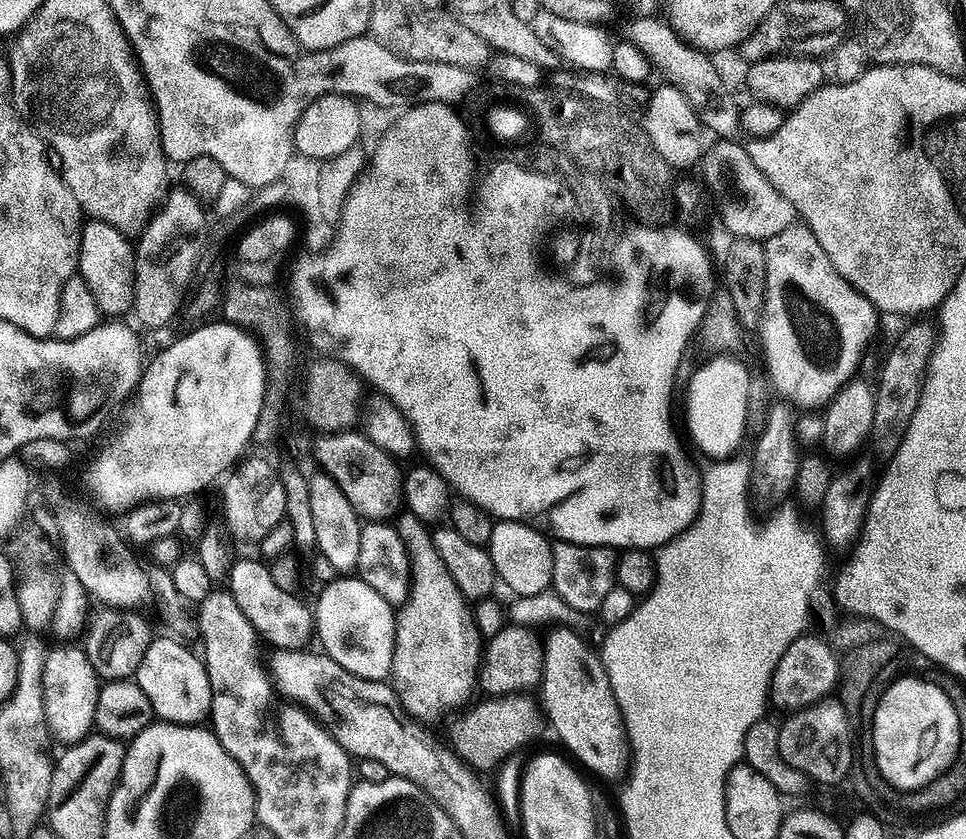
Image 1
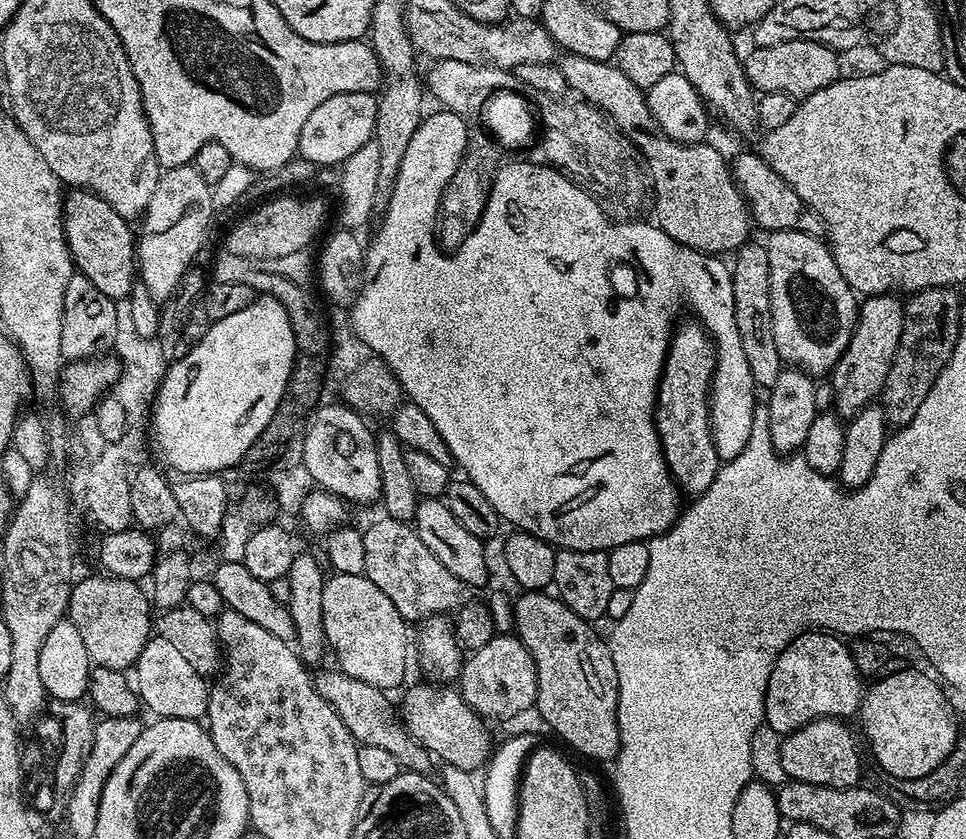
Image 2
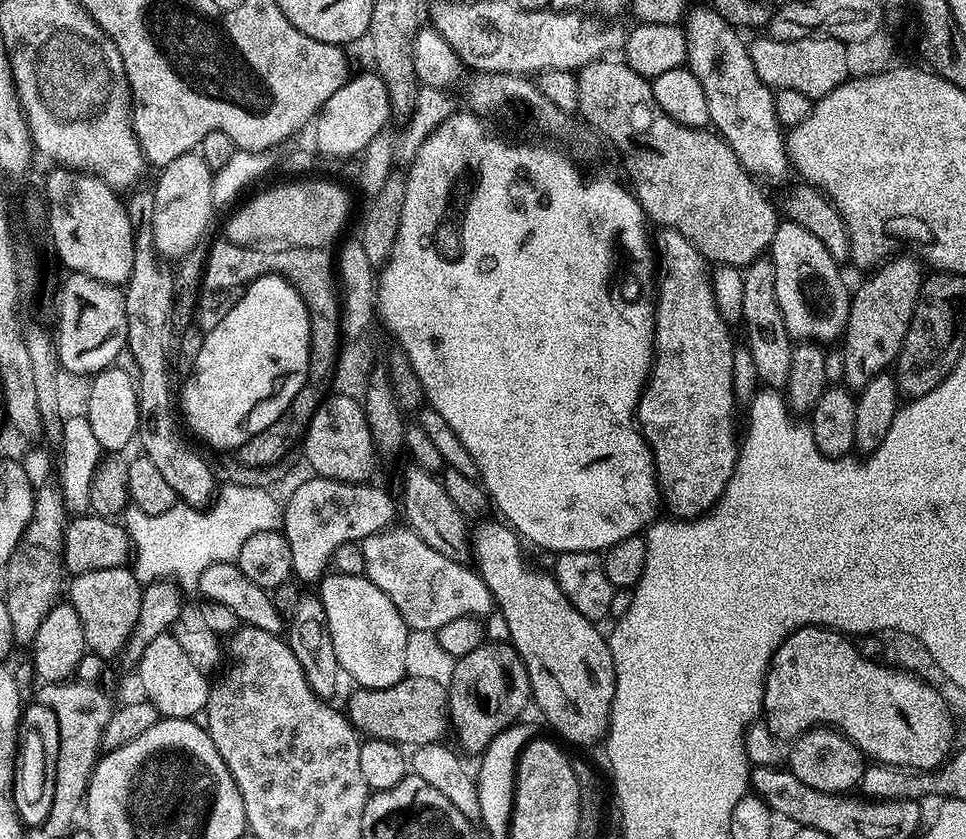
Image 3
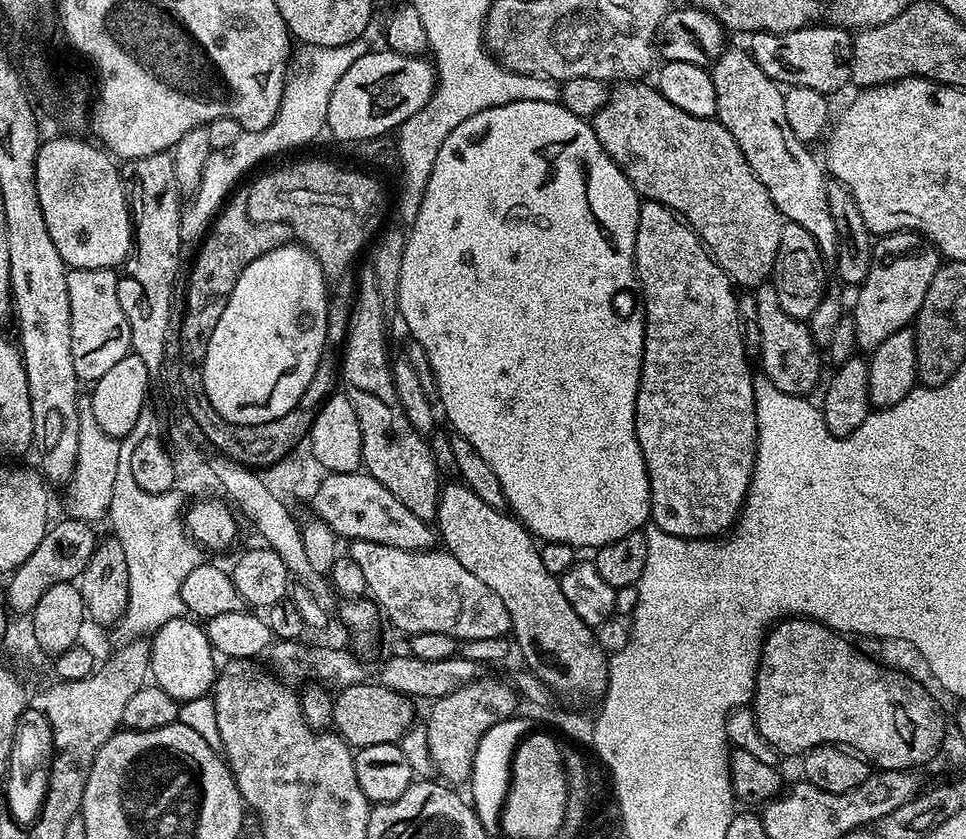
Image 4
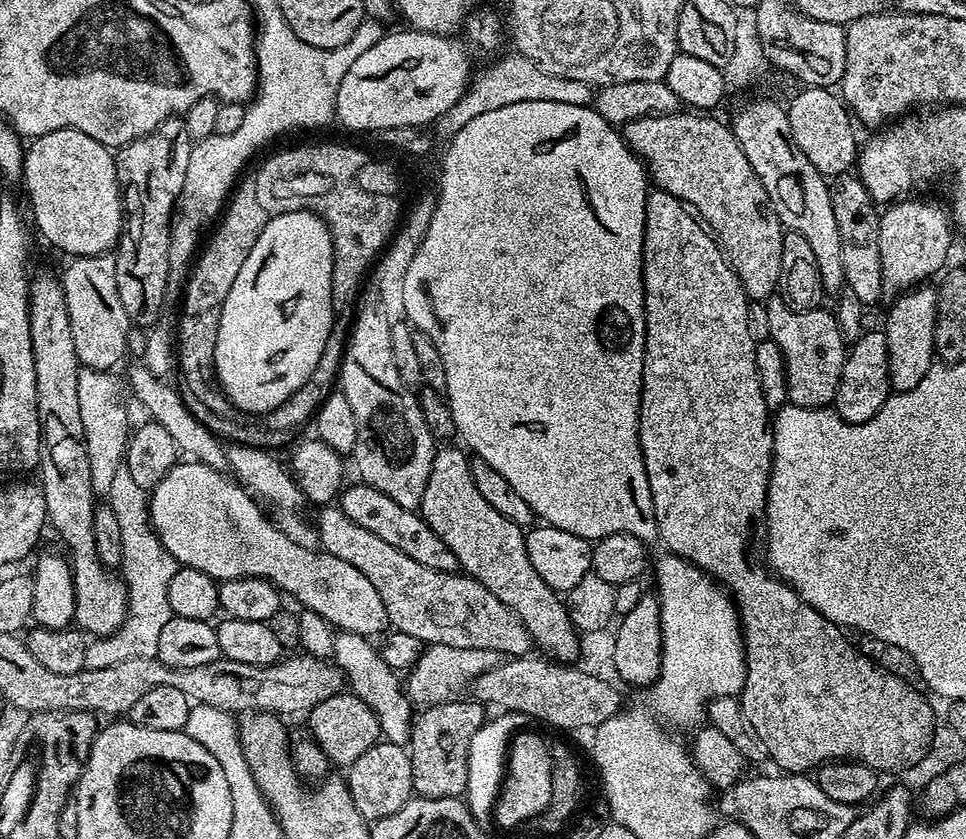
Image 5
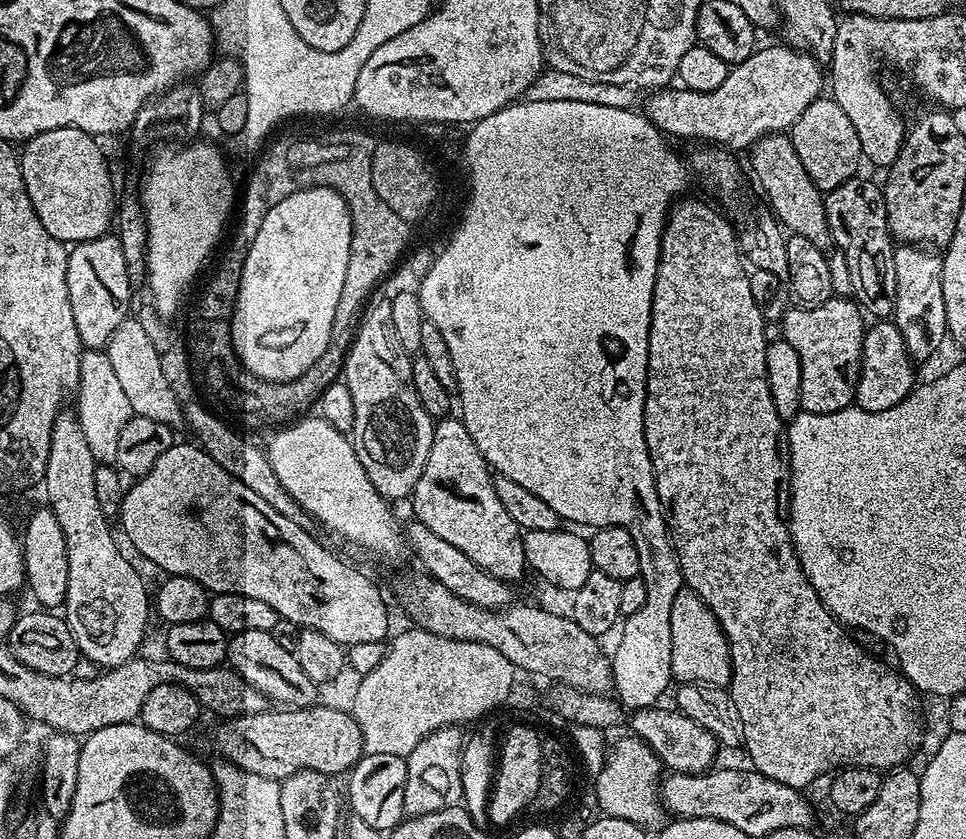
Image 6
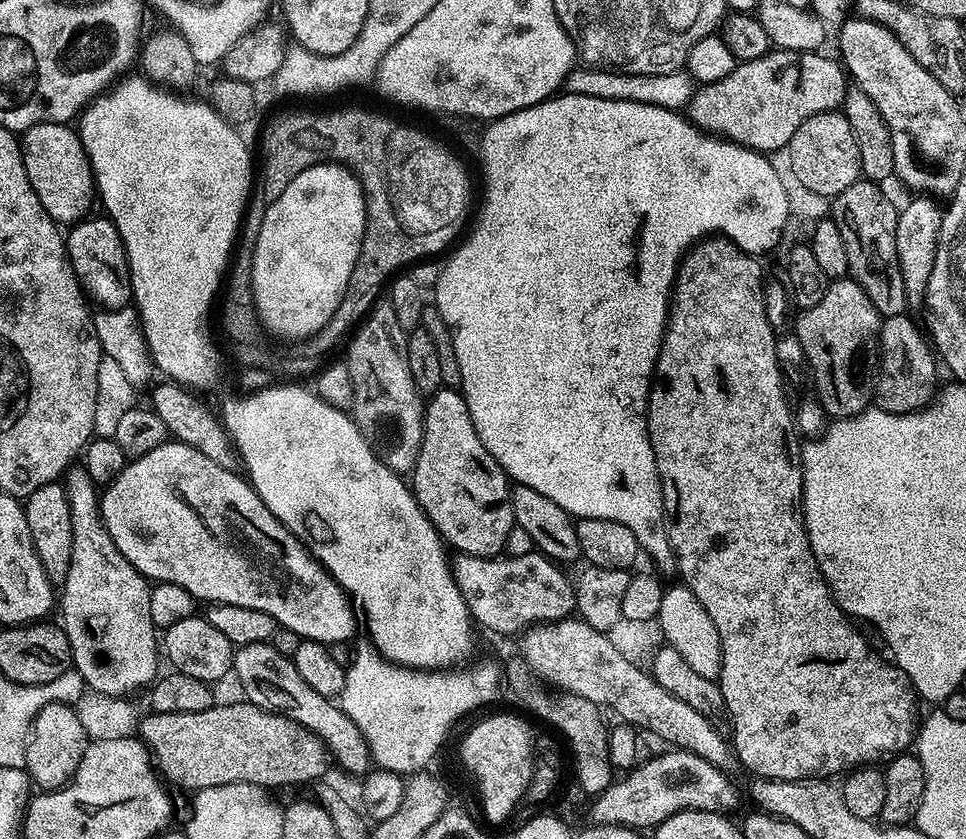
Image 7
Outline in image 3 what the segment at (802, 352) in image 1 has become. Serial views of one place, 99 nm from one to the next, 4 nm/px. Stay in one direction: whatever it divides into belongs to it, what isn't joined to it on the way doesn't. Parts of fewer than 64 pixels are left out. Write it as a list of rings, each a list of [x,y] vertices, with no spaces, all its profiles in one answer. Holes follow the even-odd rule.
[[[790,218],[777,223],[770,259],[776,271],[776,297],[788,335],[800,342],[832,342],[848,321],[850,288],[840,277],[841,265],[810,230]]]

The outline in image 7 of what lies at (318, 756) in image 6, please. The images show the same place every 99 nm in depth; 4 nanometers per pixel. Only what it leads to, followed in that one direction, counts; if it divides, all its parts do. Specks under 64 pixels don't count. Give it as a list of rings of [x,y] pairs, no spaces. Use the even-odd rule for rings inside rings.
[[[217,703],[210,710],[202,710],[198,714],[152,712],[139,721],[139,739],[147,744],[148,751],[154,757],[155,767],[162,773],[165,781],[173,780],[178,787],[192,788],[191,790],[224,783],[252,783],[267,790],[274,790],[283,784],[311,785],[323,777],[320,775],[327,770],[328,764],[330,765],[330,757],[323,741],[309,728],[304,728],[298,722],[280,716],[277,712],[264,712],[253,704],[239,703]]]

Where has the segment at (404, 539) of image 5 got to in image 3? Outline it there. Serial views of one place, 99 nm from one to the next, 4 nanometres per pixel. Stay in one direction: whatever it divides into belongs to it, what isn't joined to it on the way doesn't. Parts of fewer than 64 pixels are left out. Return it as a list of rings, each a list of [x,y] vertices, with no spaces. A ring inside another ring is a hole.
[[[315,475],[312,480],[298,486],[298,490],[283,503],[282,531],[286,542],[290,542],[292,571],[297,577],[324,576],[338,546],[363,542],[367,536],[393,527],[392,519],[398,516],[397,501],[393,493],[391,496],[374,485],[372,482],[351,484]]]

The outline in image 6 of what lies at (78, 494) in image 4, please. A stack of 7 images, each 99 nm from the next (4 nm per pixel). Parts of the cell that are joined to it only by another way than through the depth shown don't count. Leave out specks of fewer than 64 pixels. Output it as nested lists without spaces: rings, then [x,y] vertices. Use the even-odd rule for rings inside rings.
[[[85,349],[80,356],[79,386],[76,391],[77,420],[82,426],[86,444],[90,448],[97,463],[113,464],[118,454],[118,439],[122,426],[132,416],[132,407],[127,401],[123,387],[115,375],[114,366],[105,351],[101,349]]]

